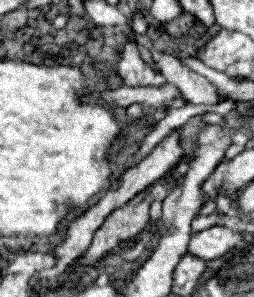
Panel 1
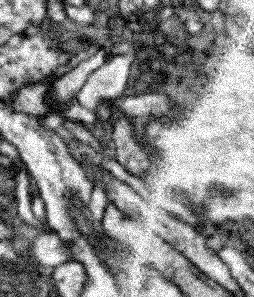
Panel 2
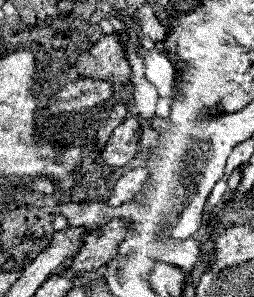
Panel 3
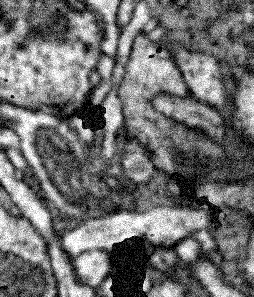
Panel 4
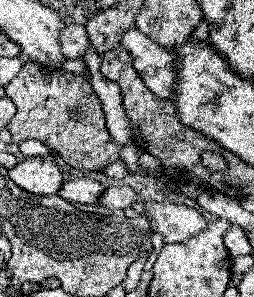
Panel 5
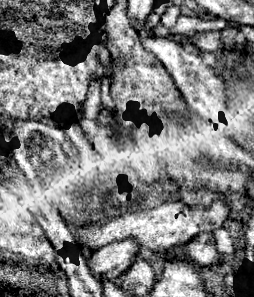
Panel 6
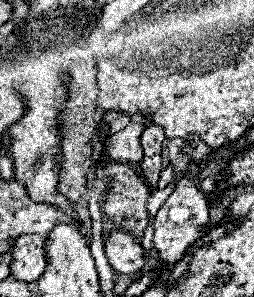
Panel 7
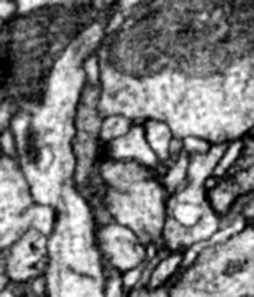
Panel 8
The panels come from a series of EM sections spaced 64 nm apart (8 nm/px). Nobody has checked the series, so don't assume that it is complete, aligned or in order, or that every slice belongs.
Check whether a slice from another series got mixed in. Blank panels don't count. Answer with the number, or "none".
5

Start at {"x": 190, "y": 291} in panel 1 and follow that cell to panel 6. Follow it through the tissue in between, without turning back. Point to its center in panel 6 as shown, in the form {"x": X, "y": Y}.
{"x": 108, "y": 263}

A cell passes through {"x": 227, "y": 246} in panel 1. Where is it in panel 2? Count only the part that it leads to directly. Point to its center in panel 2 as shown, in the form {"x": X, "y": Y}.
{"x": 49, "y": 249}

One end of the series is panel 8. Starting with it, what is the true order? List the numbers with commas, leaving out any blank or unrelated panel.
8, 7, 6, 4, 3, 2, 1

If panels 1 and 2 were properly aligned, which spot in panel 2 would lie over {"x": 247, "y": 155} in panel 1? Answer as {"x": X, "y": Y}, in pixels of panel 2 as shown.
{"x": 3, "y": 162}

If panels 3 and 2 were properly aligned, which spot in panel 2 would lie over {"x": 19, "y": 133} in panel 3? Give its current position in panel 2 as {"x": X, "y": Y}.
{"x": 239, "y": 136}

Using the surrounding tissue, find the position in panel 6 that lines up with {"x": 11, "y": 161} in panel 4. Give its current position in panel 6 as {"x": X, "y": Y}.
{"x": 2, "y": 165}

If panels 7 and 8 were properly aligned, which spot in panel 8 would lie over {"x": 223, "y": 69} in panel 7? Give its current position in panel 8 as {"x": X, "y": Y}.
{"x": 231, "y": 67}

